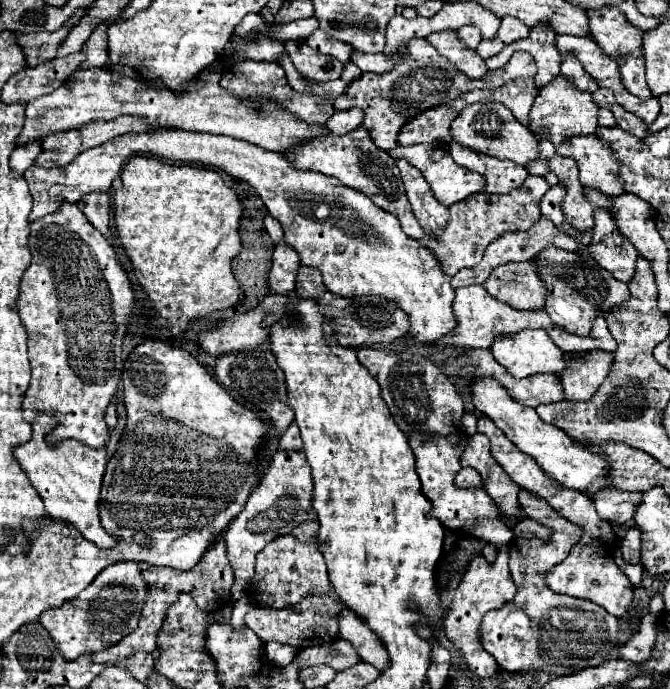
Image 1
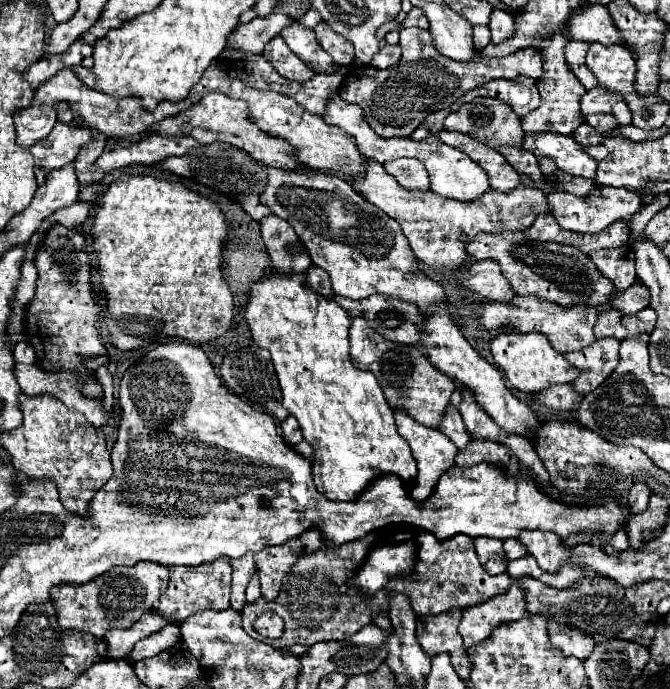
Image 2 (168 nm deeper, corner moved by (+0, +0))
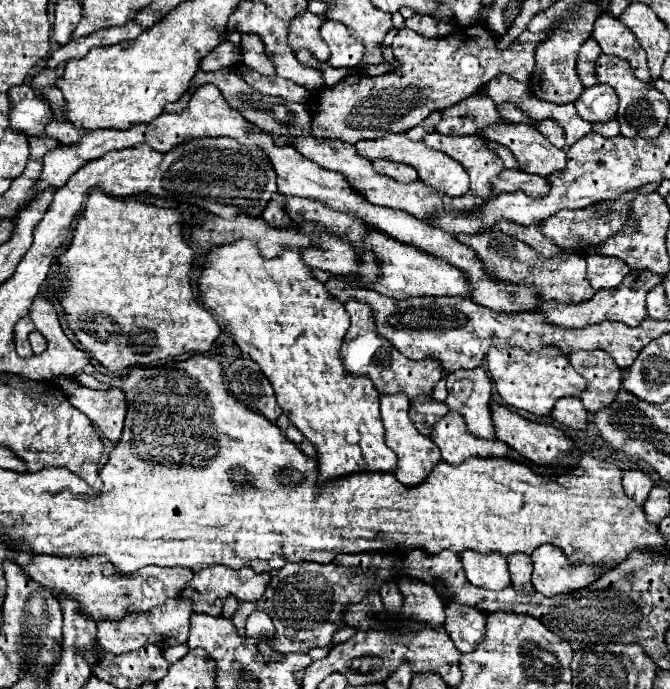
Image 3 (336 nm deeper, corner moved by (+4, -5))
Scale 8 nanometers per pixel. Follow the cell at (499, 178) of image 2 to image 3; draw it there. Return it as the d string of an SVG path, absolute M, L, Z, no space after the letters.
M430 132L424 136L424 142L458 160L464 170L470 174L470 190L484 198L492 196L492 178L496 178L504 164L496 158L494 150L484 146L484 140L478 136L444 136L438 132Z

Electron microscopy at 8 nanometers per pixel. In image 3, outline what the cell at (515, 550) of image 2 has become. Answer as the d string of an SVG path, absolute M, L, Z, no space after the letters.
M512 554L506 560L508 560L510 576L512 576L512 586L516 586L516 590L528 590L530 594L534 594L532 562L528 554Z

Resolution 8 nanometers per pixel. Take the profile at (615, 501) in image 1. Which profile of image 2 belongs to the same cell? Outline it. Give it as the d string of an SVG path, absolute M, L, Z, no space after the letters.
M634 483L634 487L630 489L630 495L628 495L630 511L642 513L648 507L648 499L650 499L650 489L646 487L646 483Z

